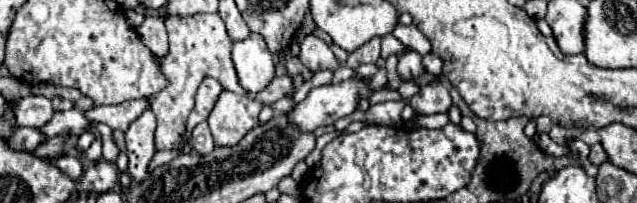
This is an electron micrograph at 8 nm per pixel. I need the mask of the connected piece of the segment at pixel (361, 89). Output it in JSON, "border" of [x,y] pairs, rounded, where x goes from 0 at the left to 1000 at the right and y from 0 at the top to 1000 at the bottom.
{"border":[[[553,374],[549,394],[534,414],[490,433],[480,493],[465,512],[452,581],[471,640],[493,650],[499,621],[524,611],[527,591],[553,562],[562,532],[562,502],[568,483],[578,493],[581,463],[584,463],[581,394]]]}

